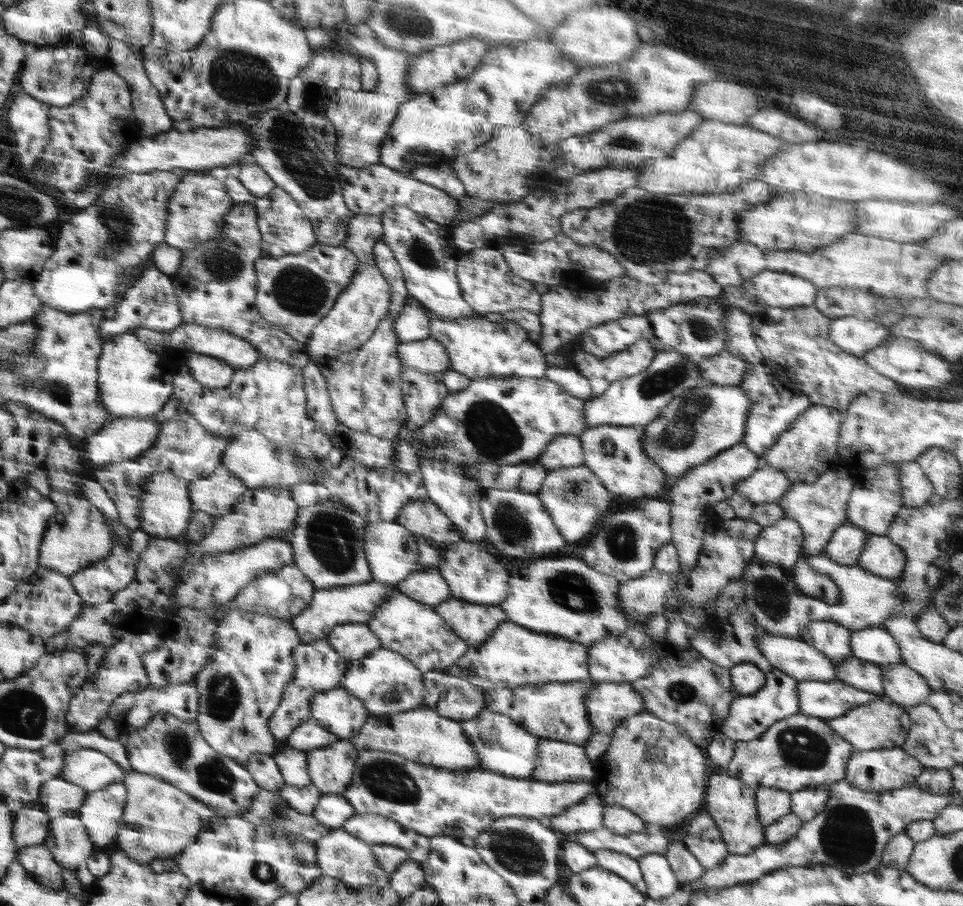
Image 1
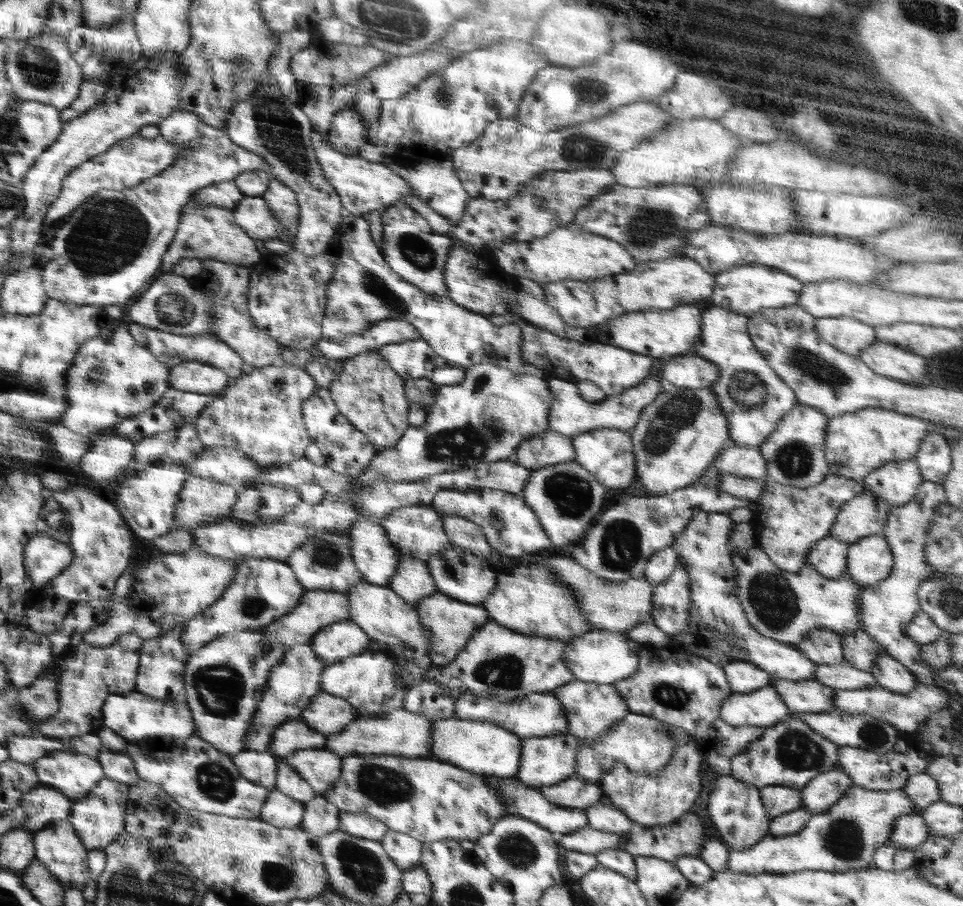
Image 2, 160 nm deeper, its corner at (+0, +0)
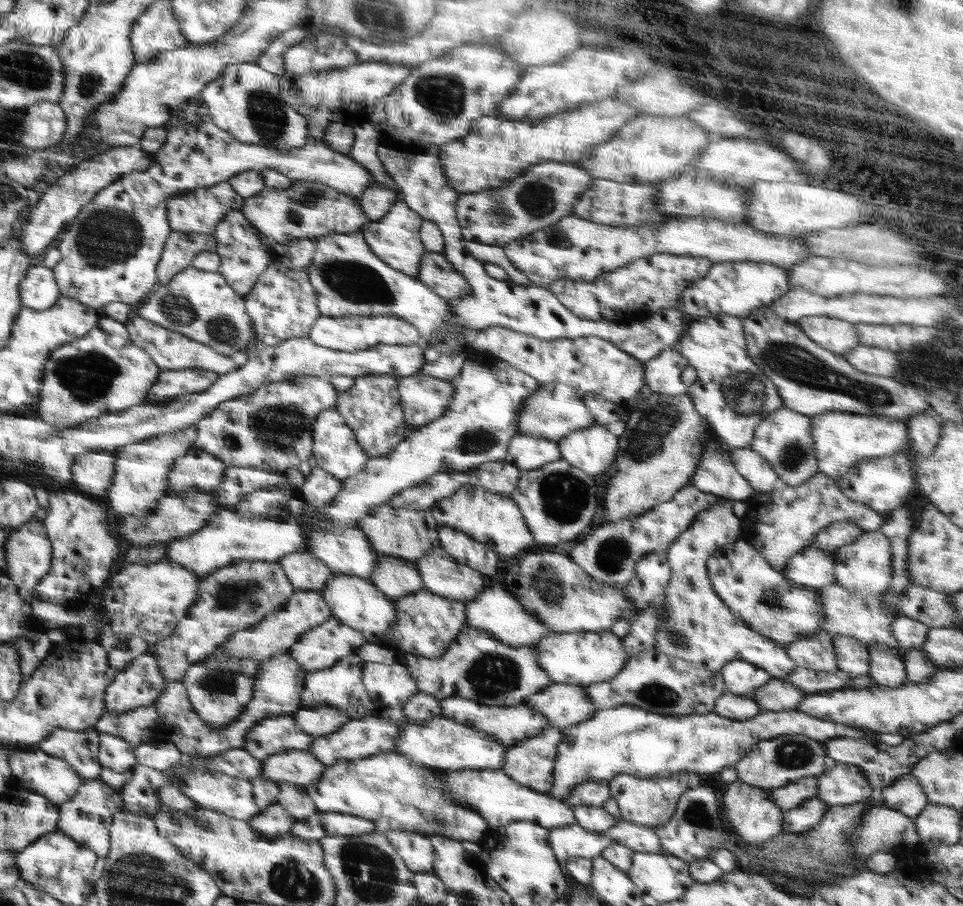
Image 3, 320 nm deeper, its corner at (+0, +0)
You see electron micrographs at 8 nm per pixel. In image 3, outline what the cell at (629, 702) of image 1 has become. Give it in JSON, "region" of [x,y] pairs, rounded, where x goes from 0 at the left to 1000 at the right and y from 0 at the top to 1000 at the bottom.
{"region":[[[571,755],[571,758],[548,767],[542,776],[564,788],[571,800],[580,805],[587,805],[591,801],[606,797],[620,785],[620,781],[618,781],[609,765],[607,757],[594,755]]]}

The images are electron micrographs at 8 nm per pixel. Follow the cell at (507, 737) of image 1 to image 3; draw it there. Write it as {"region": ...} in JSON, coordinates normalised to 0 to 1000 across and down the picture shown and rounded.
{"region":[[[453,791],[441,796],[440,799],[422,798],[422,801],[414,808],[407,829],[445,848],[475,851],[480,849],[519,849],[526,826],[528,823],[523,823],[518,817],[496,804],[482,801],[466,792]]]}

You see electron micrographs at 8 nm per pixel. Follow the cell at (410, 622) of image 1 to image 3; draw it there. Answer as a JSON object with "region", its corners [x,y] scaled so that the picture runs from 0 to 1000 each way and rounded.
{"region":[[[350,632],[330,652],[336,659],[344,680],[375,698],[382,710],[401,714],[406,710],[402,700],[410,690],[408,661],[395,653],[383,639]]]}

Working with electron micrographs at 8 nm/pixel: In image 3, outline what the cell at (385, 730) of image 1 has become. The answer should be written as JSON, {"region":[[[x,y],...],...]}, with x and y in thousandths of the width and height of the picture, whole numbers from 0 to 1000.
{"region":[[[378,791],[374,794],[362,795],[356,799],[349,808],[344,811],[325,813],[320,830],[326,833],[337,845],[345,845],[353,839],[372,839],[393,831],[407,829],[410,825],[414,808],[422,801],[418,799],[409,799],[404,791]]]}

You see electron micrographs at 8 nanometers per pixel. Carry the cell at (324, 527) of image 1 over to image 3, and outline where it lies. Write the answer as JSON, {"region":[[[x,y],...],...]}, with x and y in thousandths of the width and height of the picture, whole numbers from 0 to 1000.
{"region":[[[318,608],[295,614],[288,621],[293,624],[294,630],[298,632],[298,639],[307,652],[333,652],[349,635],[349,631],[344,631],[339,623]]]}

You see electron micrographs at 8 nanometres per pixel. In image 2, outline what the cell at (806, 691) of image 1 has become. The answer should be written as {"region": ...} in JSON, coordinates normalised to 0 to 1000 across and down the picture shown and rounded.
{"region":[[[806,748],[804,760],[820,787],[850,787],[866,784],[865,770],[869,762],[847,754],[847,751]]]}

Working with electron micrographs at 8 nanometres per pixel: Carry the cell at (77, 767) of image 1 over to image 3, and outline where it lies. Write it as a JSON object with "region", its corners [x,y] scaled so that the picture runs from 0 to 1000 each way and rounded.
{"region":[[[37,825],[12,830],[8,841],[11,857],[21,862],[23,870],[48,879],[54,885],[69,886],[70,883],[77,881],[87,863],[85,857],[82,857],[78,848],[75,848],[65,836],[54,834]]]}

